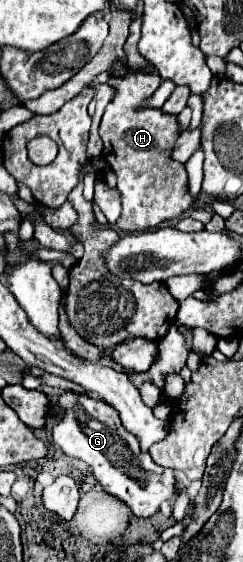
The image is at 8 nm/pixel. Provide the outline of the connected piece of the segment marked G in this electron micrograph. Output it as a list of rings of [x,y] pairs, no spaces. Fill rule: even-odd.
[[[60,390],[56,410],[60,420],[52,428],[52,442],[60,446],[64,454],[84,460],[102,488],[126,502],[136,516],[150,518],[158,514],[160,502],[176,500],[176,470],[162,468],[150,458],[150,454],[140,452],[136,436],[122,426],[118,412],[108,402],[84,392]]]

